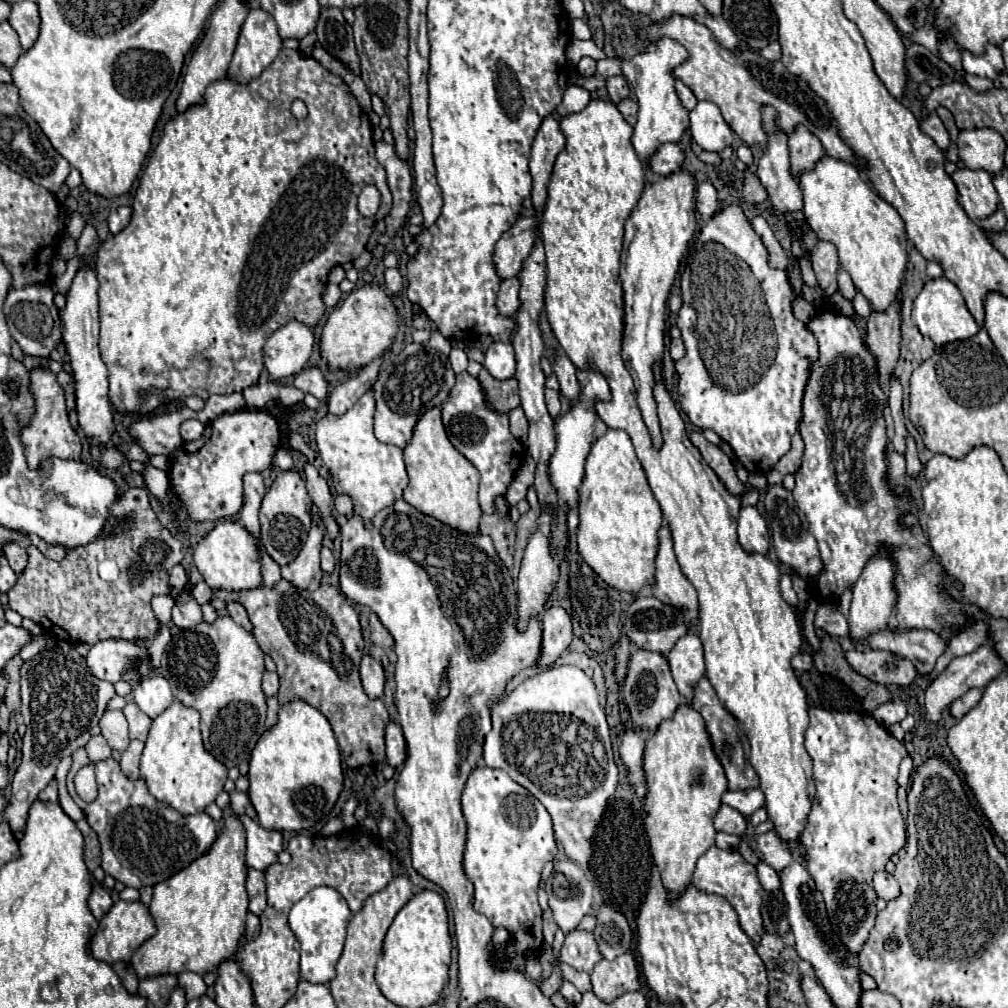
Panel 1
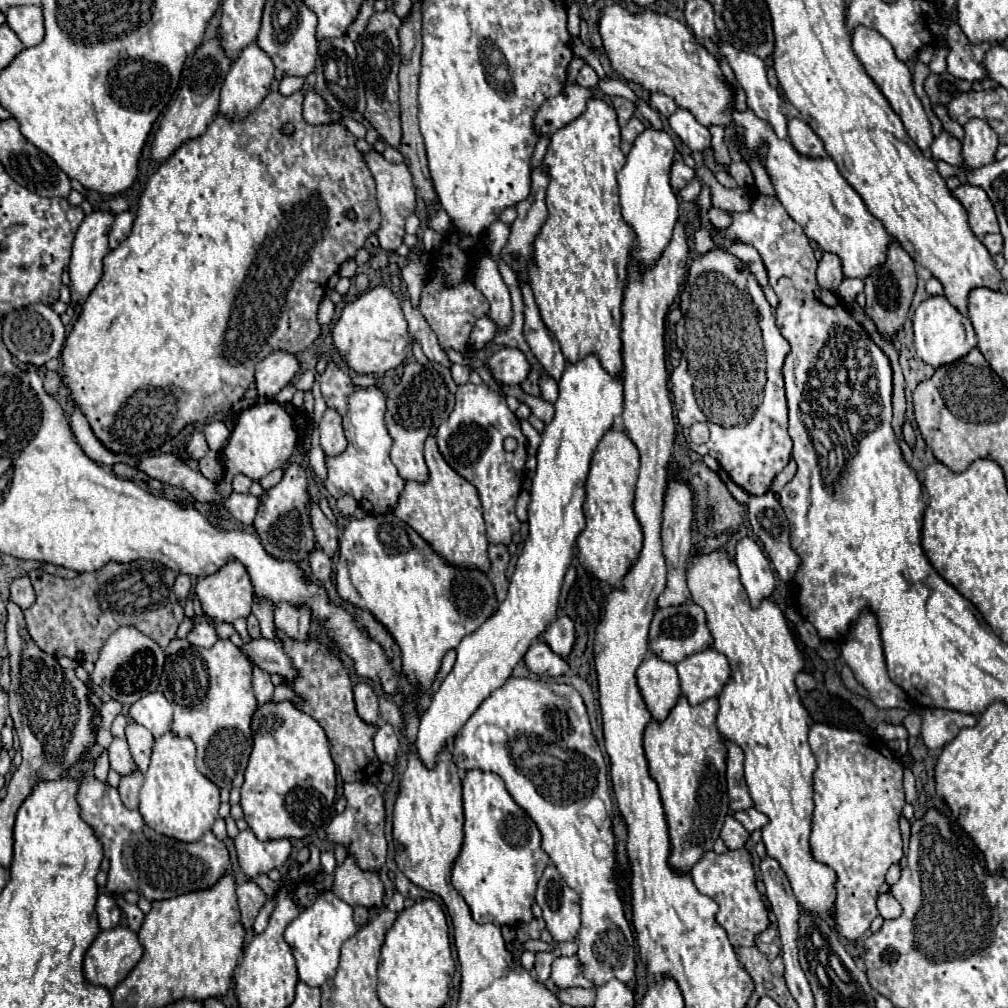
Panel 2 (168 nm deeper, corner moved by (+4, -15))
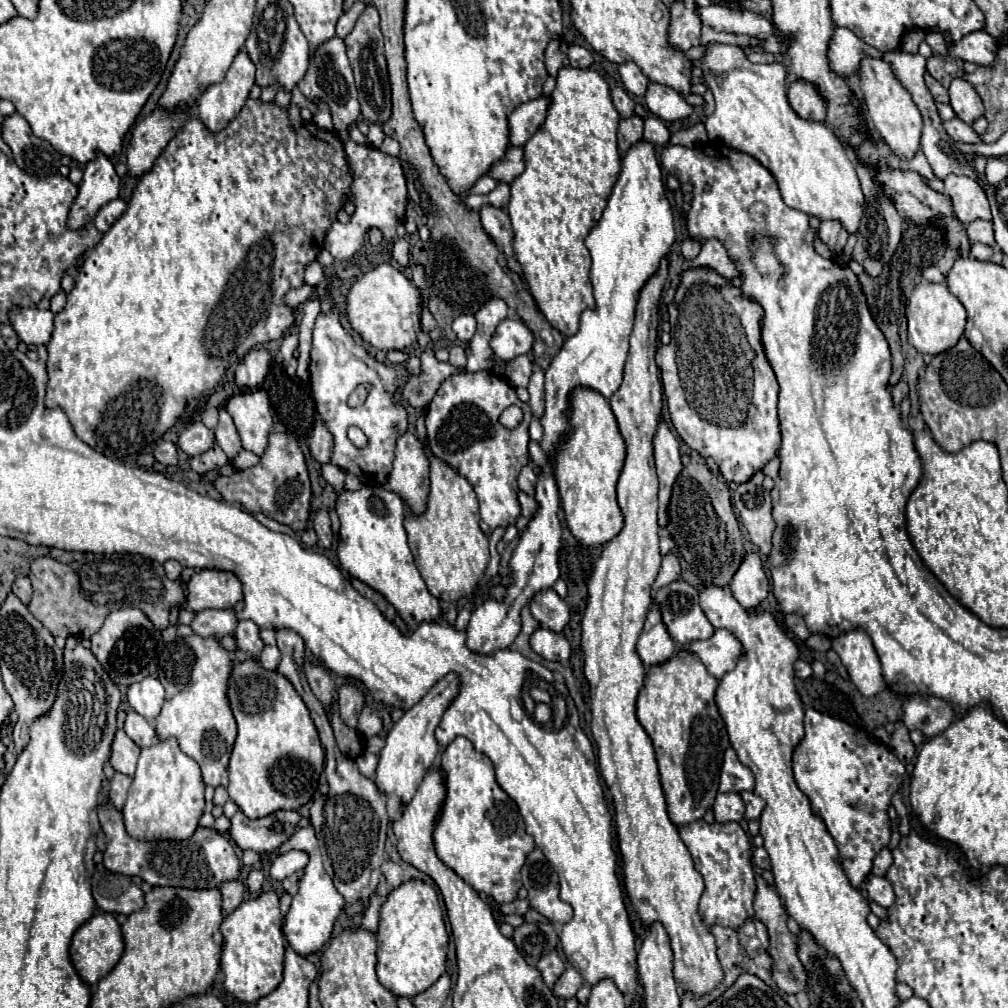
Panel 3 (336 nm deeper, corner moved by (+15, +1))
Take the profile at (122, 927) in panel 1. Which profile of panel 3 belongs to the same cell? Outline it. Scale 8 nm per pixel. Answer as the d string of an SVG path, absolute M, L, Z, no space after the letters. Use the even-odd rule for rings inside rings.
M102 912L102 914L92 916L88 922L84 922L76 930L76 934L72 938L72 946L70 946L70 960L76 968L76 972L80 974L80 978L86 984L94 986L100 978L104 978L116 966L122 952L124 952L124 938L120 932L120 924L116 922L116 918L112 914Z

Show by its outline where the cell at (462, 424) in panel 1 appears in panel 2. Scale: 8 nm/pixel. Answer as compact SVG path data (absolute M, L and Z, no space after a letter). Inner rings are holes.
M467 382L463 386L459 386L459 390L457 390L457 404L455 404L451 416L437 428L435 440L437 440L439 452L445 458L445 462L459 476L469 480L477 488L479 498L483 502L483 518L485 518L485 524L487 524L487 538L489 538L489 542L491 544L505 544L507 546L511 542L513 534L521 528L521 522L515 516L515 502L517 502L517 496L521 492L521 480L523 480L523 470L525 470L525 462L527 462L527 438L521 432L517 416L509 410L505 396L499 394L497 390L489 388L487 384L471 384L471 382ZM507 436L517 438L519 448L515 452L505 452L503 440Z

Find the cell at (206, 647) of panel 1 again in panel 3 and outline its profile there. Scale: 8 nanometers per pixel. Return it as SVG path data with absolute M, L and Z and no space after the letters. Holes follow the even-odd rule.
M190 634L186 638L170 642L160 654L158 664L158 680L166 688L166 700L160 716L156 718L156 734L158 738L178 738L182 752L200 764L204 784L210 784L214 788L228 786L228 760L236 740L236 720L228 704L228 676L232 674L232 664L232 654L226 648L222 648L218 640L212 640L212 636L202 638L198 634Z

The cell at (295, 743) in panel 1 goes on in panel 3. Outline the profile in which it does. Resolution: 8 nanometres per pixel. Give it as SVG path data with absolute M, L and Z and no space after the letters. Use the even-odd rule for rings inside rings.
M258 660L236 662L230 676L228 698L238 722L238 736L228 764L230 800L236 802L248 818L262 818L278 810L298 810L308 804L314 796L314 790L318 788L318 778L324 768L324 748L308 708L296 694L294 686L282 674L264 670Z

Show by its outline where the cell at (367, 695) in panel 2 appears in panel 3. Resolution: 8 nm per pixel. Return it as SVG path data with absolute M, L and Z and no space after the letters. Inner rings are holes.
M344 684L338 688L338 704L340 704L340 716L346 722L346 726L356 728L358 716L364 708L364 694L356 686Z

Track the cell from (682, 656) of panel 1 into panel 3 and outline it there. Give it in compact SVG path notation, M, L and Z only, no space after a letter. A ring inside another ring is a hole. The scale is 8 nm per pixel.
M716 630L712 638L694 640L678 650L696 654L714 678L722 678L726 672L730 672L736 666L736 660L742 656L740 642L728 630Z

